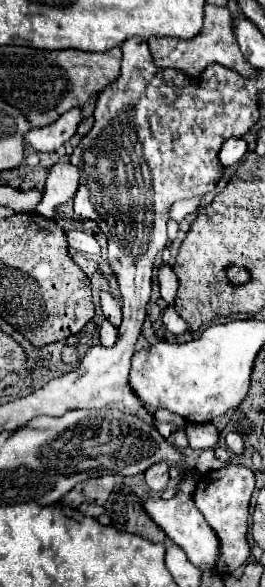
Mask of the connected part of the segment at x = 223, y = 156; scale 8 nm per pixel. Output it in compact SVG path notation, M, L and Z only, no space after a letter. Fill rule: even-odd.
M228 139L222 143L222 149L220 149L220 161L224 167L232 167L234 163L238 163L248 151L248 145L246 141L242 139Z

